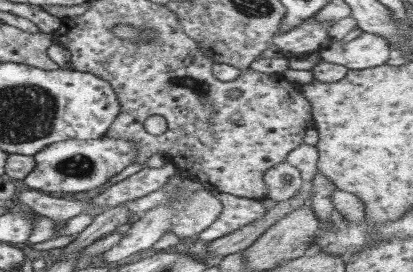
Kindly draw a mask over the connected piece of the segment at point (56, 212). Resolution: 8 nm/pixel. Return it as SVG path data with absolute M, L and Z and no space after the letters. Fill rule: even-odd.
M26 189L16 192L16 200L27 205L34 213L46 216L55 222L55 231L64 225L64 222L79 213L94 216L100 214L102 209L95 209L92 202L82 200L59 198L49 196L38 190Z

